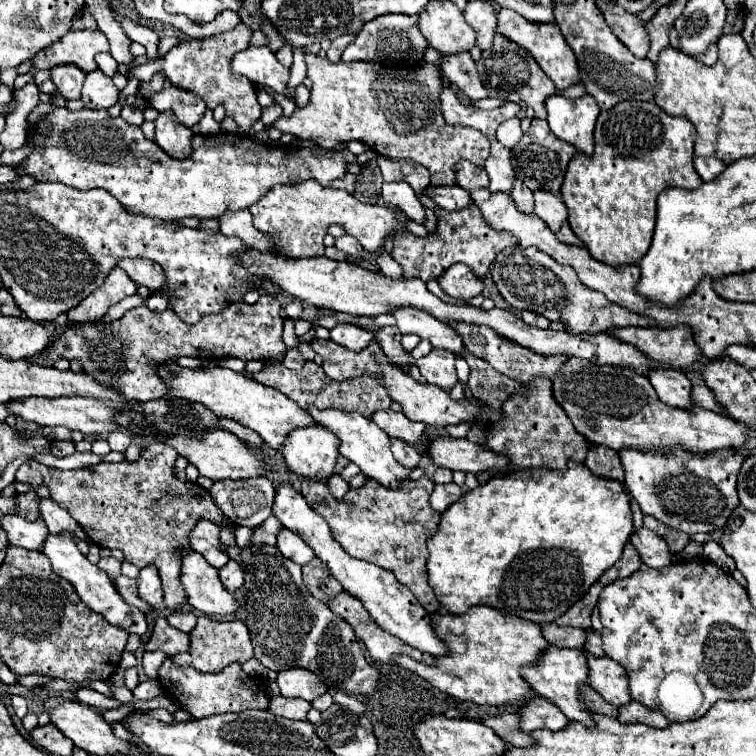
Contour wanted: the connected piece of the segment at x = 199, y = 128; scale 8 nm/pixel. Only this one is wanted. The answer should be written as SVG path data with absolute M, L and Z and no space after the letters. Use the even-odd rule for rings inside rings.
M208 109L208 111L204 113L202 121L200 121L196 127L192 127L192 131L194 131L196 135L204 135L204 133L208 133L208 135L216 135L216 133L220 131L220 125L214 121L214 117L212 117L212 111Z

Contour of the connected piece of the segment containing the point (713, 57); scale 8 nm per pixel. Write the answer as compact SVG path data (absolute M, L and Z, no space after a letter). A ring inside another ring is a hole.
M712 43L706 53L695 56L695 59L708 66L715 64L718 59L717 43Z

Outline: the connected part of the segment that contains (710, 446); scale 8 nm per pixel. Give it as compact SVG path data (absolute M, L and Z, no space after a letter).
M568 357L560 373L554 377L554 399L560 403L560 407L566 411L570 421L574 423L576 431L584 435L588 443L594 445L606 445L614 451L620 451L622 447L638 447L638 449L662 449L666 451L668 447L684 447L690 453L708 453L708 451L718 451L724 447L740 449L746 441L748 429L744 425L734 423L732 419L718 415L714 411L702 409L702 407L692 407L692 409L678 409L664 405L658 397L656 391L652 389L648 377L636 373L632 367L622 367L622 365L596 365L588 359L580 357Z

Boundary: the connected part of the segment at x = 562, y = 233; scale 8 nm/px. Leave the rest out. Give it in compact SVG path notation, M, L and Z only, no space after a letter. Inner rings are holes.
M568 221L562 223L562 227L556 231L556 237L558 237L562 243L568 243L568 245L582 245L582 241L572 233Z

